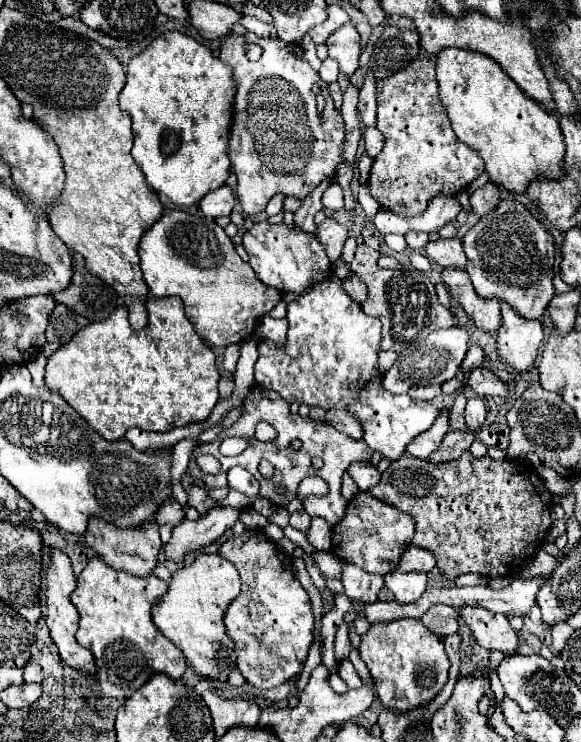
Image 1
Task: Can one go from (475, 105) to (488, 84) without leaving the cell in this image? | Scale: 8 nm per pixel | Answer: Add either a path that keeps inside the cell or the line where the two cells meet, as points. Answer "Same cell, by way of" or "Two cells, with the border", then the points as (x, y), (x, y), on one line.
Same cell, by way of (482, 95)

